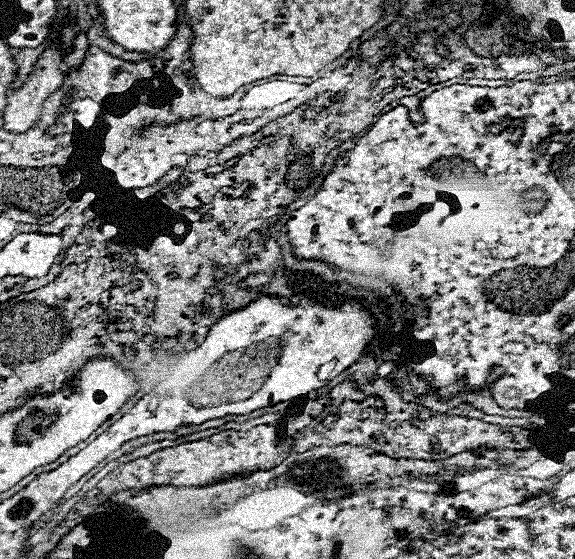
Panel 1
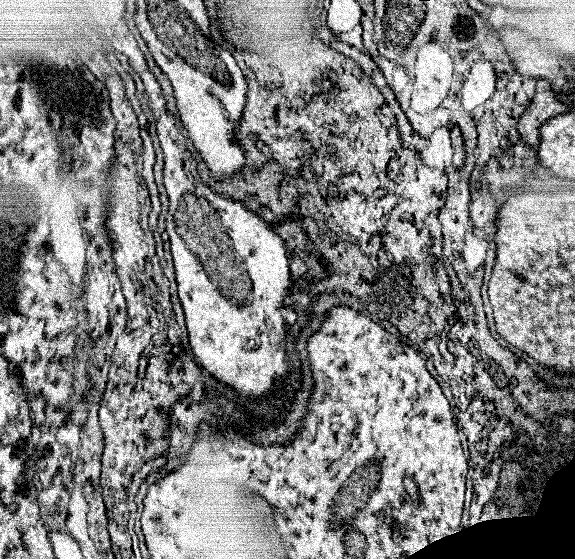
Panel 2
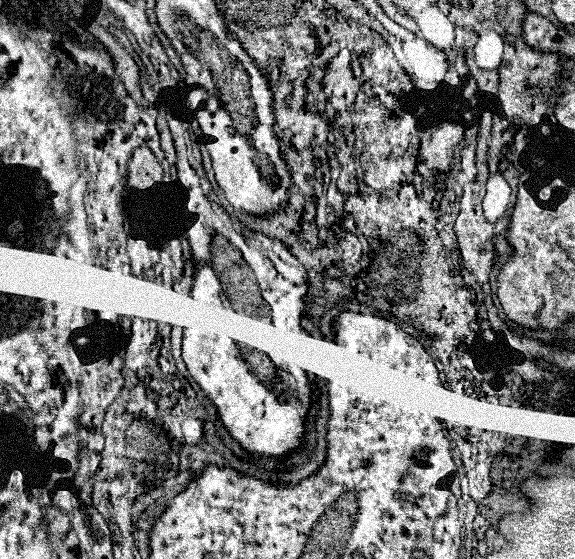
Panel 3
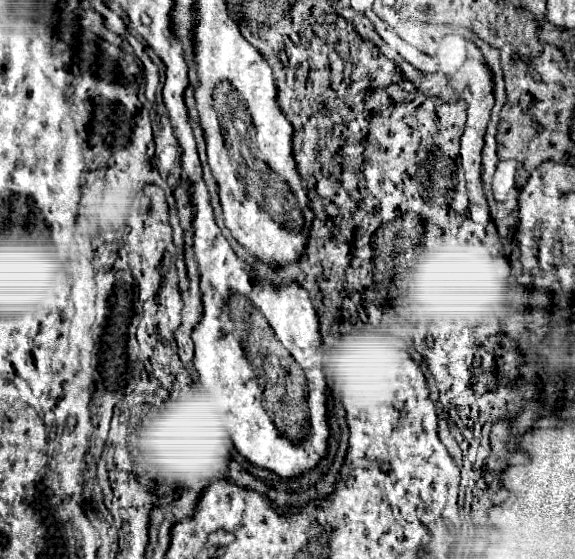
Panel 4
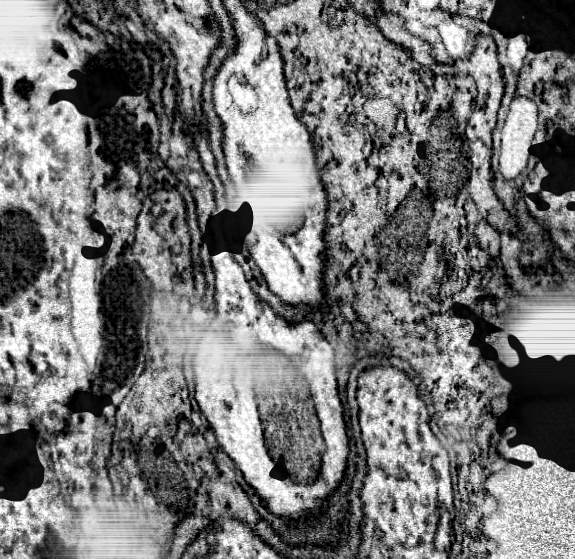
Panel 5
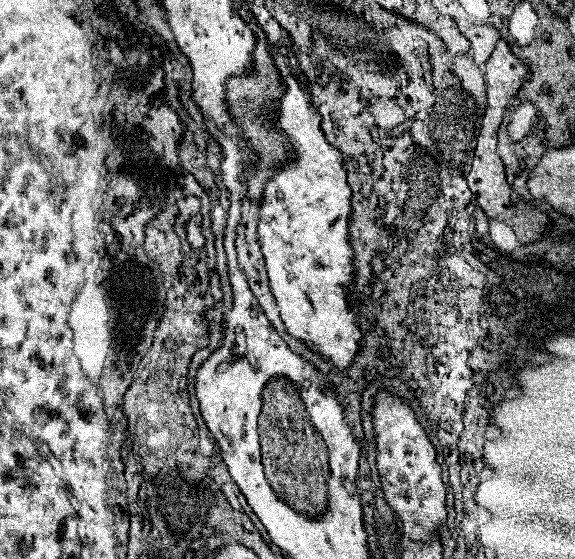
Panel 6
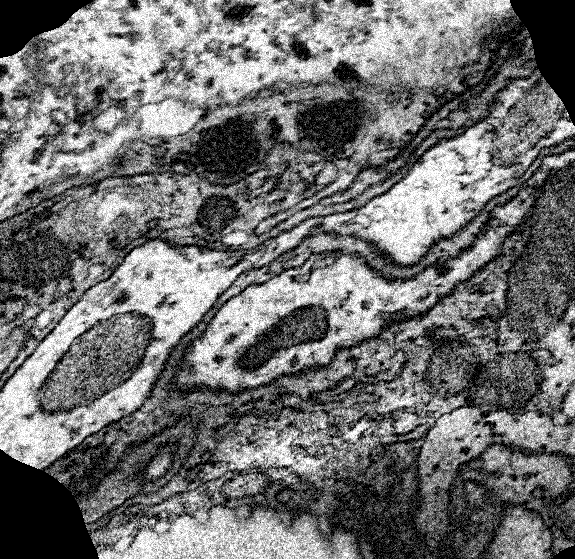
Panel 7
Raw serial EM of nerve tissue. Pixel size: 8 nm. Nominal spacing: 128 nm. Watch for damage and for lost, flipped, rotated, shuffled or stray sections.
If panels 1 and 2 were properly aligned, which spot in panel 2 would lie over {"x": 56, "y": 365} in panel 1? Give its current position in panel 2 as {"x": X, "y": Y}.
{"x": 223, "y": 41}

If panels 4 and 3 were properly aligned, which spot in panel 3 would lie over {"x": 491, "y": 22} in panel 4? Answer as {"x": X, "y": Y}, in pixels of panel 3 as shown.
{"x": 496, "y": 4}

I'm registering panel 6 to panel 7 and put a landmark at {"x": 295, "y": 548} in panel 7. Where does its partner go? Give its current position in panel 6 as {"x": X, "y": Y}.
{"x": 543, "y": 362}

